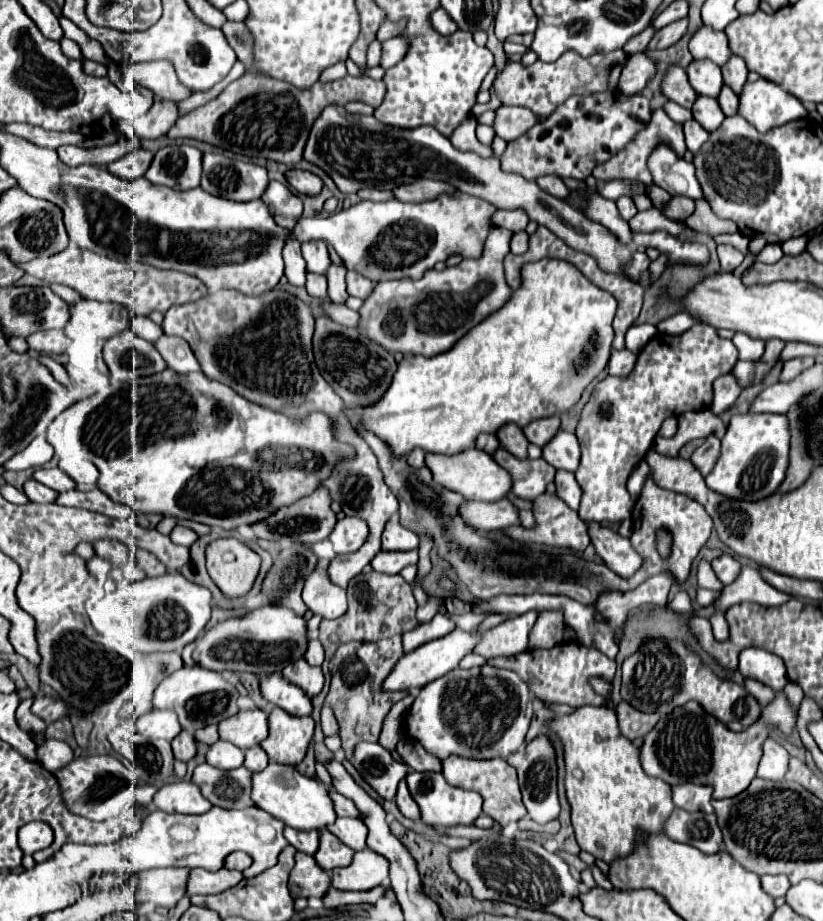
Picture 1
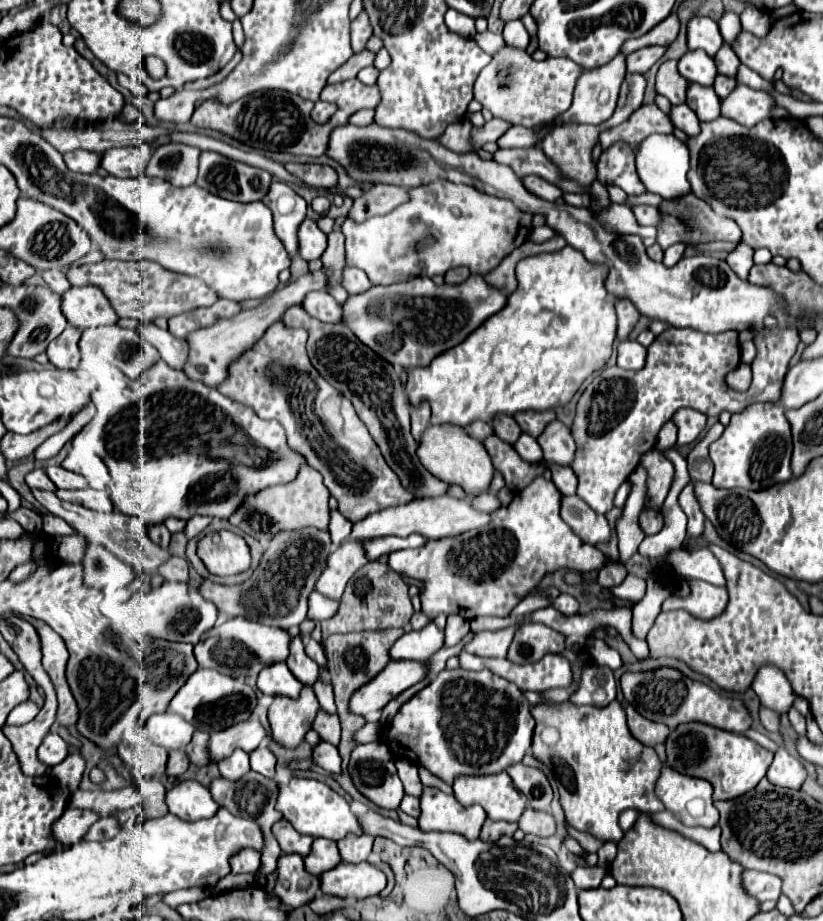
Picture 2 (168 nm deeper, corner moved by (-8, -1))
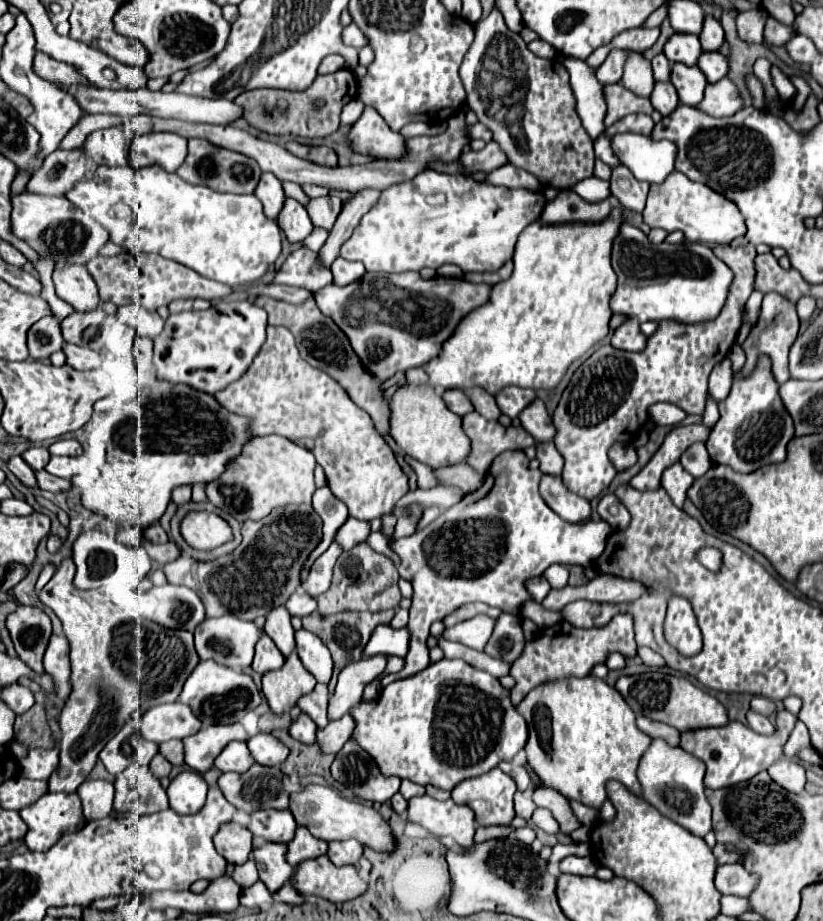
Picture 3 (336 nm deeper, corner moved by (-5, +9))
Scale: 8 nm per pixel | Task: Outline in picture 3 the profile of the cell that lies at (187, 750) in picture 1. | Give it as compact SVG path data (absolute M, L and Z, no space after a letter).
M157 754L157 756L151 760L149 770L153 772L153 776L157 776L157 778L165 778L165 776L169 776L169 772L171 772L171 764L169 764L161 754Z

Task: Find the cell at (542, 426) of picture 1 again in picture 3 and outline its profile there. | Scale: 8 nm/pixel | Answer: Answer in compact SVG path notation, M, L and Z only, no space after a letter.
M501 388L501 392L497 392L495 396L497 406L503 414L507 414L509 418L517 418L519 412L535 400L535 392L533 390L525 390L525 388Z

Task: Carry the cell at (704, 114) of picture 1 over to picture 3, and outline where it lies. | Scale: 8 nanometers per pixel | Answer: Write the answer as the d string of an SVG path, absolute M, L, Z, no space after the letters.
M671 64L671 84L677 88L681 104L697 106L703 98L707 80L697 66L689 68L685 64Z

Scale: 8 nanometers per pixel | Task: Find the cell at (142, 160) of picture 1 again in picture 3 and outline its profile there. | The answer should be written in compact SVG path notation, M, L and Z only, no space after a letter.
M107 128L95 130L85 140L85 152L95 164L107 166L125 166L127 164L129 140L123 130Z

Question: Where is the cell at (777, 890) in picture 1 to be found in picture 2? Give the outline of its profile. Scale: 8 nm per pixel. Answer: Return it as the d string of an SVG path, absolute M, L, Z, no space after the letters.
M746 870L744 872L744 888L756 896L760 902L764 900L778 900L782 894L782 882L780 878L766 874L766 872L756 872L756 870Z

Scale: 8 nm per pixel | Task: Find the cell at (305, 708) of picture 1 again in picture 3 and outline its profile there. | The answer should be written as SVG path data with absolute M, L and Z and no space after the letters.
M261 636L261 640L257 640L257 648L255 648L255 660L253 660L253 670L259 674L265 674L269 670L277 670L281 668L281 664L285 662L285 656L281 656L279 648L273 644L273 640L269 640L269 636Z

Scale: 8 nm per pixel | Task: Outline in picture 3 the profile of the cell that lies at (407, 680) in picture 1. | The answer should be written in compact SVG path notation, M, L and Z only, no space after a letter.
M373 656L373 658L363 658L359 662L347 664L337 680L335 692L329 696L329 706L327 706L327 718L337 720L343 714L349 712L351 706L361 702L361 694L365 684L377 678L385 670L385 656Z

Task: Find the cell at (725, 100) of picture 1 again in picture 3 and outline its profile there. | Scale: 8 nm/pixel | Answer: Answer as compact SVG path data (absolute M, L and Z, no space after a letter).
M701 52L697 66L705 74L707 82L717 82L727 74L727 58L717 52Z

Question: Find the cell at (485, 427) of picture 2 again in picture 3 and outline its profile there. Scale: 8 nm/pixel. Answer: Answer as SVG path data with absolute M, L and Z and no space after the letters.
M449 390L449 392L443 392L443 400L447 404L447 408L459 416L467 414L473 410L473 404L469 402L469 398L465 396L465 392L461 390Z

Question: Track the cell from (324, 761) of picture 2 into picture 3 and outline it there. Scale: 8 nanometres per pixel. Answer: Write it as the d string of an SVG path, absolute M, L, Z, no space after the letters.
M301 712L295 720L291 720L291 726L289 726L289 734L295 740L305 742L305 744L309 744L309 742L315 740L315 730L317 730L315 722L305 712Z

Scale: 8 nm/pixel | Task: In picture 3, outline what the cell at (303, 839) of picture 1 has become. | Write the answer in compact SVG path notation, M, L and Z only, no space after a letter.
M257 810L251 814L247 830L267 842L287 844L295 834L295 820L289 810Z

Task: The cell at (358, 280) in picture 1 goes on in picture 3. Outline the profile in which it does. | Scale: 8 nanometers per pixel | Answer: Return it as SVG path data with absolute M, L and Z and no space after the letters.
M337 258L331 264L331 272L333 272L333 282L337 286L345 286L359 280L365 274L365 266L361 262L349 262L349 260Z

